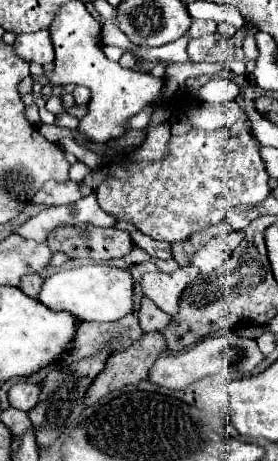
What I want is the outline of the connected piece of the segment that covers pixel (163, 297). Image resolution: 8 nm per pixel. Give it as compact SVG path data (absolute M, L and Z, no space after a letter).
M194 265L178 267L172 273L144 273L140 279L142 291L146 297L150 297L164 313L174 315L178 309L178 297L180 293L198 277L198 269Z

